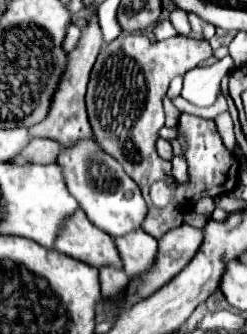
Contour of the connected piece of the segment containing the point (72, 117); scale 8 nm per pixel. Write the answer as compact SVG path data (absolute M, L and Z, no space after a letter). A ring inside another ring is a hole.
M93 16L93 18L89 18L87 26L83 28L75 50L67 52L67 64L65 64L61 82L57 84L57 90L51 98L49 114L43 122L29 128L31 138L49 138L49 140L55 140L63 146L71 146L81 138L91 138L93 136L89 120L87 120L87 112L85 112L85 90L87 90L87 82L89 82L89 72L93 68L93 60L97 58L97 52L101 50L101 46L103 46L101 26L99 26L97 16Z

